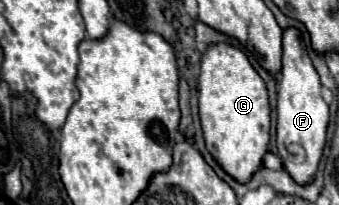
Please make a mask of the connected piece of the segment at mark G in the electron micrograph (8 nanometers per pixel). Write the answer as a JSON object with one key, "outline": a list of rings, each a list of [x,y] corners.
{"outline":[[[226,43],[208,47],[198,77],[198,105],[206,149],[232,179],[244,185],[268,153],[270,105],[264,81],[240,49]]]}

